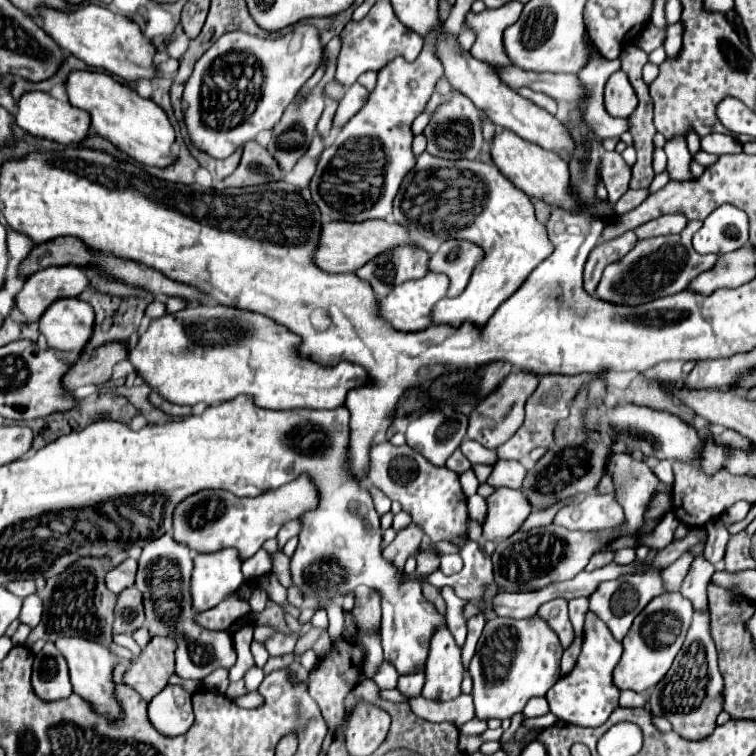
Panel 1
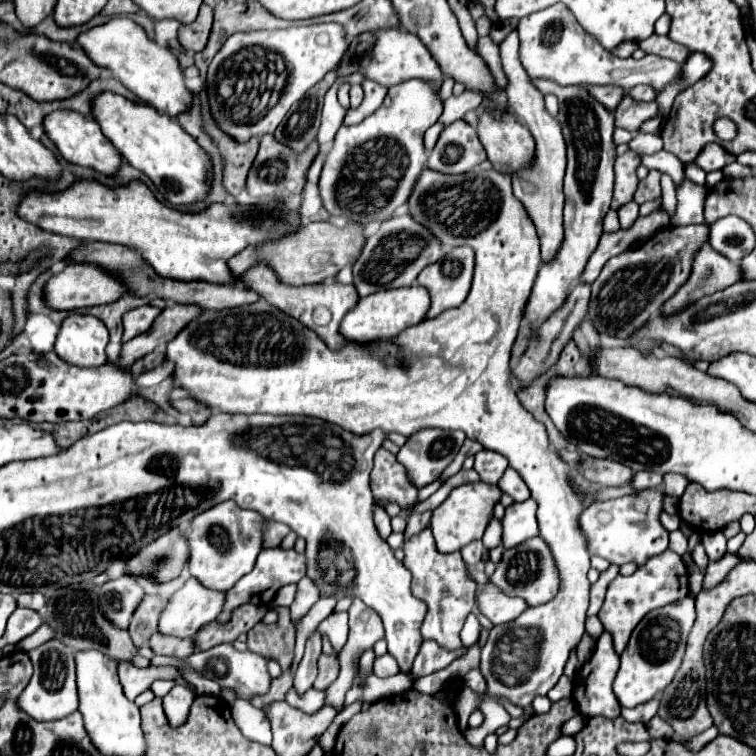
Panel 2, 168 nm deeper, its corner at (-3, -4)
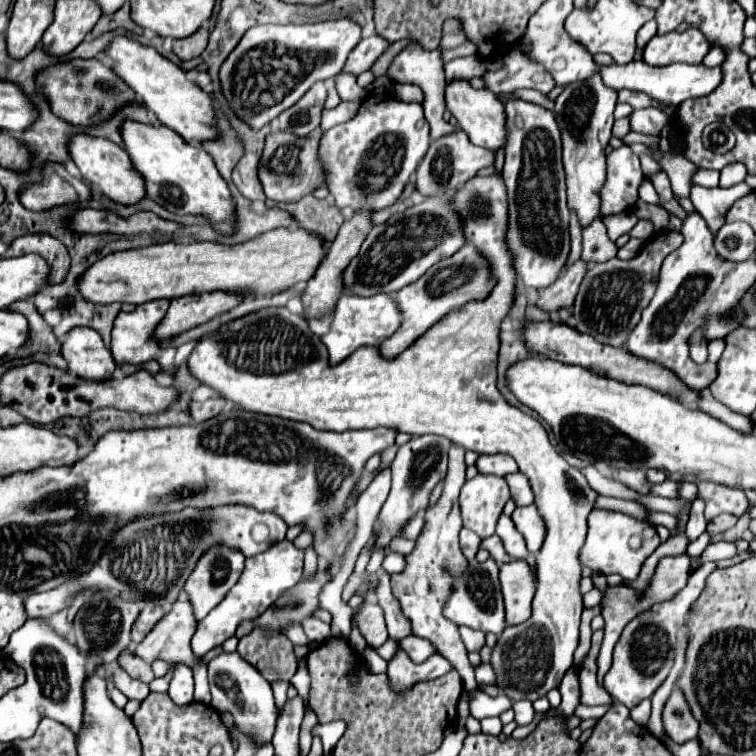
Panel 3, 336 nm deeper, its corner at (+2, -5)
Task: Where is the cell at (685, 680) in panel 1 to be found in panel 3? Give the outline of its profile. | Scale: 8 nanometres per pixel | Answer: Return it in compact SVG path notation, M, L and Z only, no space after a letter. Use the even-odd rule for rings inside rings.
M677 688L671 692L663 708L663 726L665 726L665 734L677 744L697 738L697 720L689 714L689 706L681 690Z

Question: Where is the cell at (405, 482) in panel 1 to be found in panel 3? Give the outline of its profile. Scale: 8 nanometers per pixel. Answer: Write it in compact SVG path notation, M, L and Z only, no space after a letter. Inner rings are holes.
M477 474L473 480L467 480L459 498L463 526L481 538L491 536L509 498L509 486L501 476Z

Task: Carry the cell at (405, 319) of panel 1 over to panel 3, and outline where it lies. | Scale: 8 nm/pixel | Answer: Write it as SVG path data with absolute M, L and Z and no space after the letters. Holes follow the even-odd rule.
M377 294L369 298L341 296L333 314L333 322L327 334L321 336L321 342L329 350L329 362L335 366L343 362L349 354L353 354L359 346L381 346L399 326L399 310L395 300L387 294Z

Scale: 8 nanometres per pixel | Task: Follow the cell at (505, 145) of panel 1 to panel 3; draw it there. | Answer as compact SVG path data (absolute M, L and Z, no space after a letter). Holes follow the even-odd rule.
M451 80L445 86L445 106L473 144L489 150L499 150L499 146L505 146L505 106L491 90L475 90L469 80Z

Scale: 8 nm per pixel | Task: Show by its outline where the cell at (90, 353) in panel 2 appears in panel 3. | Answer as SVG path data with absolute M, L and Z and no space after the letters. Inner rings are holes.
M85 326L73 328L69 332L61 354L69 364L69 372L89 382L109 380L117 368L111 350L105 348L101 336Z

